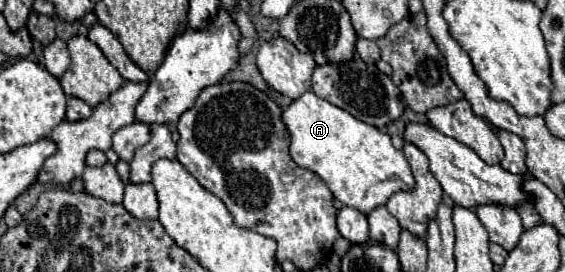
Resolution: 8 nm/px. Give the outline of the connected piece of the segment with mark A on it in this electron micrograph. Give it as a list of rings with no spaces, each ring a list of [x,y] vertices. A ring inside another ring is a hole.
[[[304,92],[300,98],[292,100],[292,104],[282,112],[282,122],[290,134],[290,156],[300,166],[314,174],[318,174],[328,188],[334,192],[334,198],[340,200],[344,206],[358,208],[360,212],[368,214],[372,208],[386,204],[394,192],[408,190],[414,186],[414,176],[410,172],[410,164],[404,158],[402,150],[396,150],[390,138],[374,126],[368,126],[356,120],[346,110],[318,98],[314,92]]]

